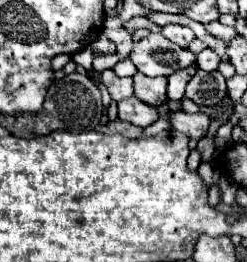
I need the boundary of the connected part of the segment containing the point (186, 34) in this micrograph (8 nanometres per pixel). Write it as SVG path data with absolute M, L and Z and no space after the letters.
M167 25L167 27L161 29L161 33L163 33L169 41L177 43L177 45L183 47L183 49L187 49L189 43L195 39L195 33L193 33L189 27L181 27L181 25Z

